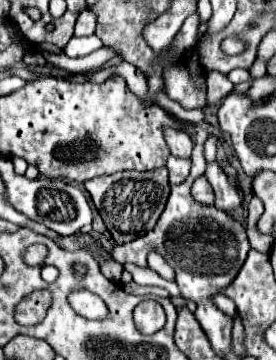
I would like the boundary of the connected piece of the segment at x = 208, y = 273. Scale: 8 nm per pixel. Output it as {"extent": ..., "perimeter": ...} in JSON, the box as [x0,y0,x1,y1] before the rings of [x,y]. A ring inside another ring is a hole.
{"extent":[110,127,250,305],"perimeter":[[[196,127],[196,133],[198,137],[196,137],[194,153],[192,153],[190,177],[184,183],[172,187],[166,209],[160,215],[156,227],[144,237],[138,237],[136,241],[112,247],[110,255],[118,263],[134,263],[134,265],[146,267],[146,255],[152,247],[156,247],[164,255],[168,265],[176,271],[176,283],[182,291],[182,297],[188,297],[198,305],[206,305],[206,301],[210,301],[210,295],[220,293],[220,289],[230,285],[234,275],[240,271],[250,251],[250,243],[246,237],[246,229],[234,217],[230,217],[228,213],[216,207],[192,201],[194,197],[190,193],[190,187],[194,179],[206,171],[202,145],[208,139],[206,129]]]}

